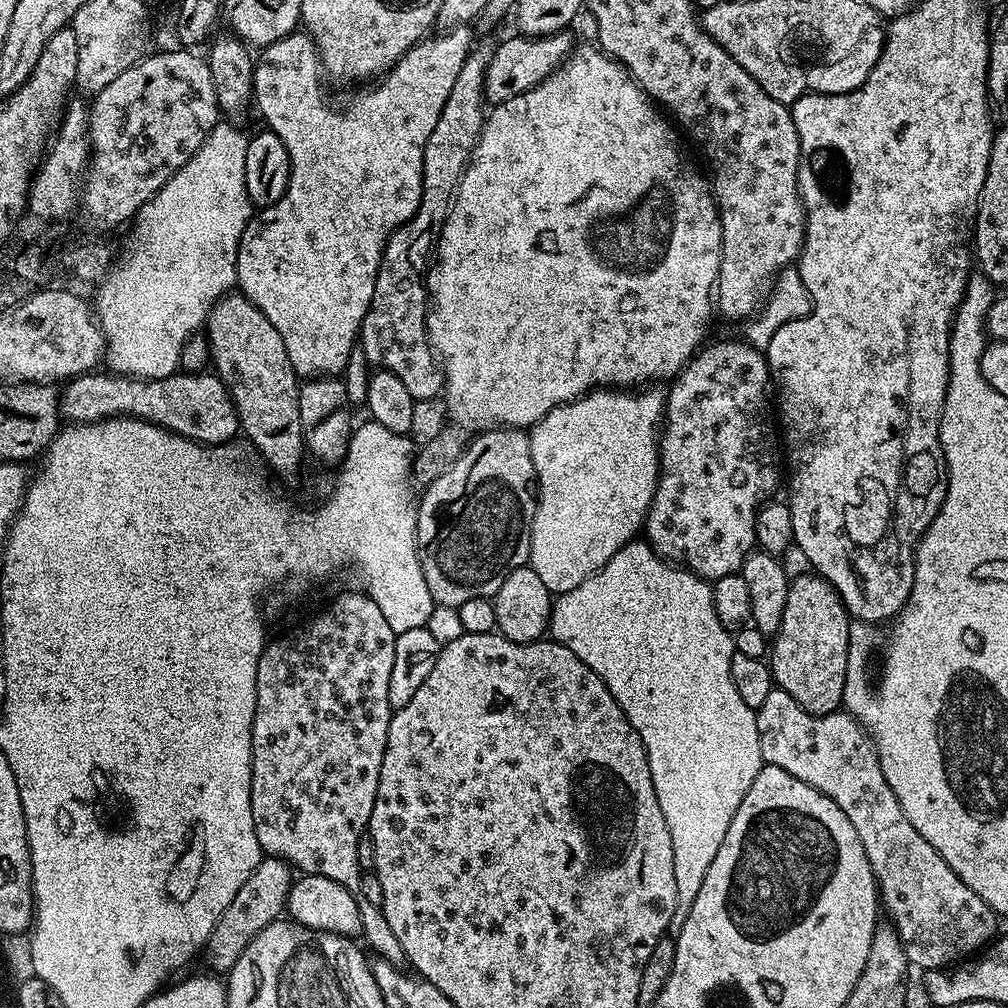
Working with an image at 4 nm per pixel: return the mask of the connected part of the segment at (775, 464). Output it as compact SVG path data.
M737 338L737 340L720 340L717 344L710 344L701 347L696 355L685 364L679 376L671 381L672 390L670 388L667 391L666 419L662 424L662 439L658 444L660 449L659 480L656 486L656 493L653 496L652 506L648 511L647 519L642 528L645 533L648 531L648 536L646 535L647 543L651 544L652 549L660 556L663 556L665 560L683 565L689 572L693 572L695 576L700 576L709 582L715 582L718 578L737 575L740 567L744 564L744 559L746 559L749 552L753 551L756 544L756 535L754 534L756 512L761 504L771 501L775 497L772 495L775 494L776 487L782 484L782 476L780 480L782 448L778 443L778 428L774 423L773 409L772 412L768 409L770 373L765 353L740 338Z

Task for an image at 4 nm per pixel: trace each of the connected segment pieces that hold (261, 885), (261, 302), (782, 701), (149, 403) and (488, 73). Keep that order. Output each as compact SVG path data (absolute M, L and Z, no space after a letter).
M264 856L260 864L242 882L242 890L234 894L230 906L222 910L222 918L212 927L212 933L208 935L207 944L203 945L203 955L208 955L208 964L213 973L227 974L231 972L234 962L242 958L242 950L250 946L250 942L266 926L270 926L275 920L281 919L288 902L288 891L292 888L294 879L293 869L288 861L279 860L276 856Z
M457 26L441 31L439 34L429 35L419 44L415 44L397 64L389 68L371 86L357 87L360 89L341 108L339 102L331 100L327 90L324 89L325 77L322 75L320 55L316 53L316 43L312 41L307 31L291 32L278 42L267 45L261 51L264 53L255 61L252 69L254 108L264 115L264 120L268 123L265 125L271 132L278 134L278 138L282 138L282 146L286 146L286 154L290 158L290 178L282 198L278 198L278 202L274 202L274 206L259 209L249 220L240 239L236 255L236 282L243 296L254 306L258 306L258 310L262 310L262 314L266 314L266 318L270 318L270 326L274 326L274 330L278 330L278 334L282 334L282 342L290 354L290 362L294 366L297 377L330 376L336 378L343 373L348 364L350 354L358 342L360 324L366 318L368 307L374 298L374 282L378 274L380 259L384 253L384 244L392 236L394 229L401 228L422 206L426 142L430 142L430 134L434 134L434 126L438 126L442 106L446 106L446 98L450 98L450 90L454 90L454 78L458 78L469 52L474 47L472 36L474 37L473 29L468 26Z
M775 686L755 713L764 764L778 766L778 770L794 774L798 782L806 782L806 786L814 786L814 790L826 794L850 818L854 830L858 830L862 850L866 850L876 879L879 903L896 927L909 965L917 964L920 970L955 966L979 953L997 935L997 913L910 826L910 818L902 810L894 790L890 790L886 774L882 774L876 745L867 728L847 710L821 716L810 714L786 690Z
M184 370L157 380L138 380L135 376L100 371L86 372L63 385L64 392L62 388L59 398L60 415L65 421L89 424L95 420L108 420L111 416L133 416L205 446L227 444L235 437L232 435L240 432L240 419L236 417L234 402L215 374L204 376L203 371Z
M571 31L555 32L553 36L526 36L523 34L515 34L516 36L508 36L504 41L495 45L490 66L484 71L484 98L489 105L495 106L506 102L510 98L514 98L518 94L522 94L526 90L530 90L534 86L538 86L550 75L555 68L559 68L568 58L568 53L574 47Z

